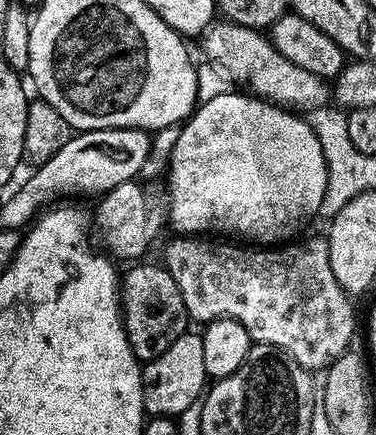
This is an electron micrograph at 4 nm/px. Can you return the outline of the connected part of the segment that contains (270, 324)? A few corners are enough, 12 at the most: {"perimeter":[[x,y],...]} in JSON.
{"perimeter":[[175,236],[192,323],[237,320],[314,372],[348,353],[326,237]]}

